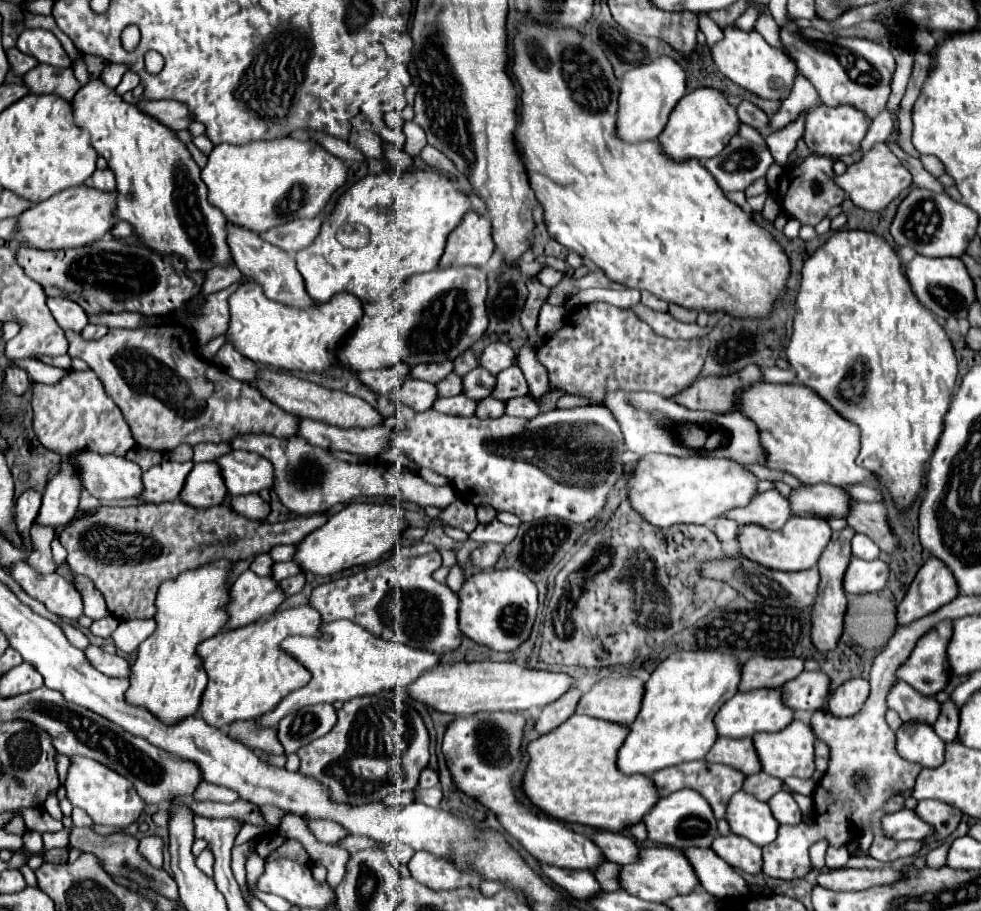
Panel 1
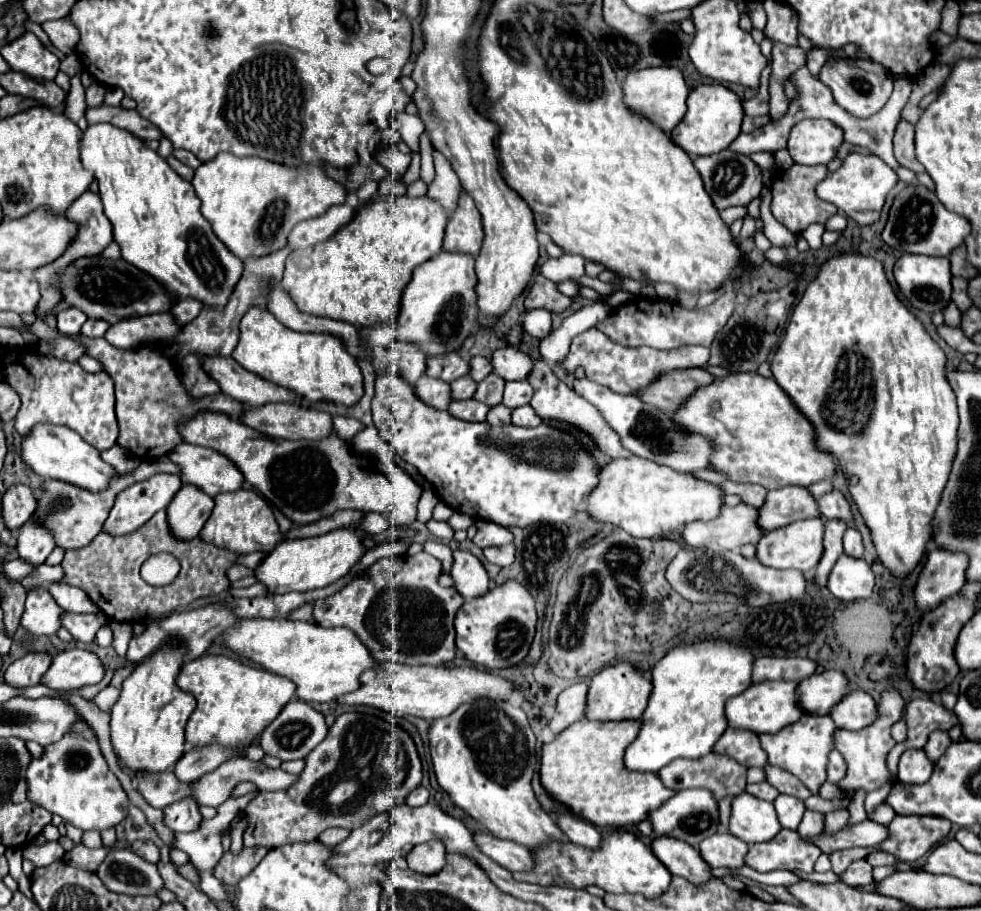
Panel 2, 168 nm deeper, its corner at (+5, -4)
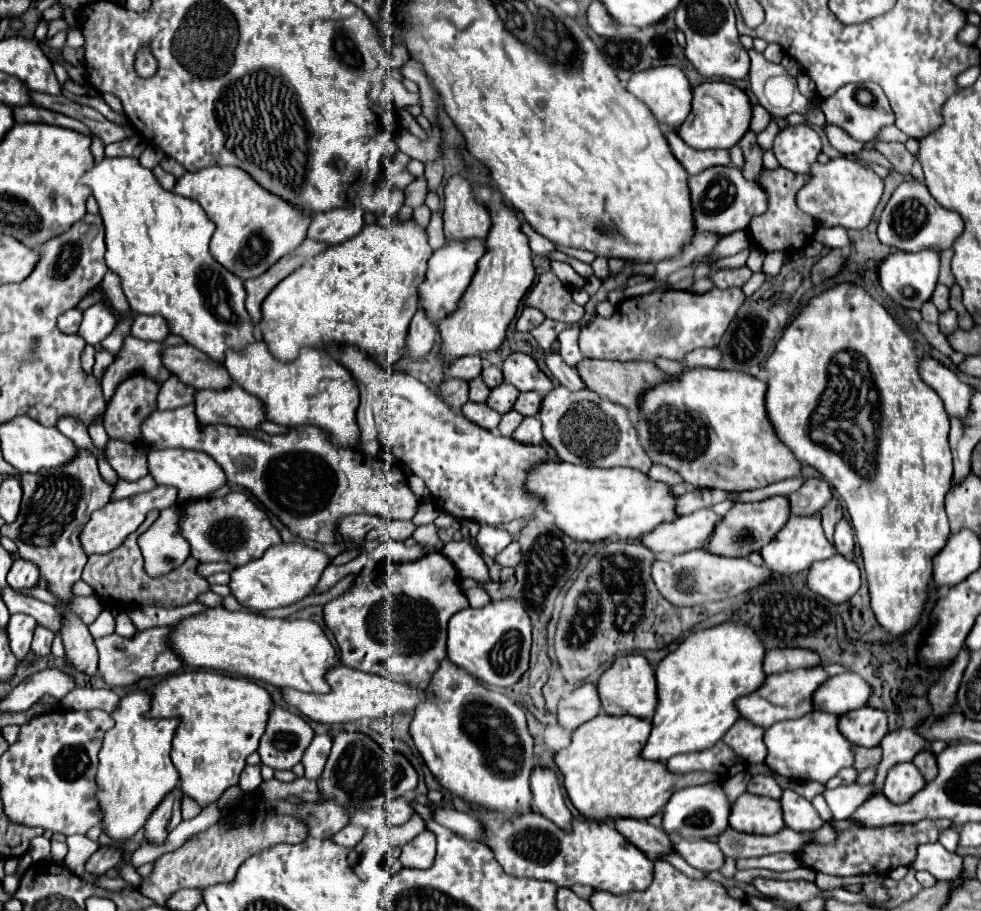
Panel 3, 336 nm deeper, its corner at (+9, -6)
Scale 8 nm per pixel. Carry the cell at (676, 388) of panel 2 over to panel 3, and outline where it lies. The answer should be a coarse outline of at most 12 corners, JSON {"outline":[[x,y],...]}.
{"outline":[[583,358],[577,368],[593,390],[631,412],[639,396],[673,378],[653,362]]}

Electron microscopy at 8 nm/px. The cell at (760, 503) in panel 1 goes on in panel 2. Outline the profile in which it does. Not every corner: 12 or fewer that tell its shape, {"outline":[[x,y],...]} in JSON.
{"outline":[[723,506],[709,522],[683,528],[691,548],[737,550],[757,544],[759,508]]}

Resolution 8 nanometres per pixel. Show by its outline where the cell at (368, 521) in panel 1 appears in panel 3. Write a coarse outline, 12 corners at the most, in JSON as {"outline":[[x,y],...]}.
{"outline":[[271,546],[231,572],[231,596],[255,612],[311,594],[329,558]]}

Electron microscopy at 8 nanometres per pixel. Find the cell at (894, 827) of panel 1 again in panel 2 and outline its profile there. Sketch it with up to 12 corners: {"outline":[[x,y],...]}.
{"outline":[[863,820],[833,836],[813,836],[821,852],[879,846],[885,824]]}

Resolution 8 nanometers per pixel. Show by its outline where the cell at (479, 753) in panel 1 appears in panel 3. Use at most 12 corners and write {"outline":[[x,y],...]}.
{"outline":[[441,660],[411,736],[469,806],[571,826],[525,712]]}

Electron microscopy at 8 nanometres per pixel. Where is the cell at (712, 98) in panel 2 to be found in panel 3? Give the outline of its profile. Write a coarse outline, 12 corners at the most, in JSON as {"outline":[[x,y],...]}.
{"outline":[[729,82],[693,88],[679,136],[697,150],[735,146],[749,96]]}

